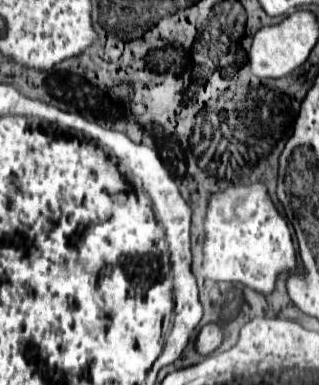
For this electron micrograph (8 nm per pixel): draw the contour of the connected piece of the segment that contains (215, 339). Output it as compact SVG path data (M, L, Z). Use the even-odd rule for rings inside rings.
M217 324L203 326L197 340L195 340L195 352L203 354L203 356L211 354L223 342L223 336L225 336L225 332L221 326L217 326Z

